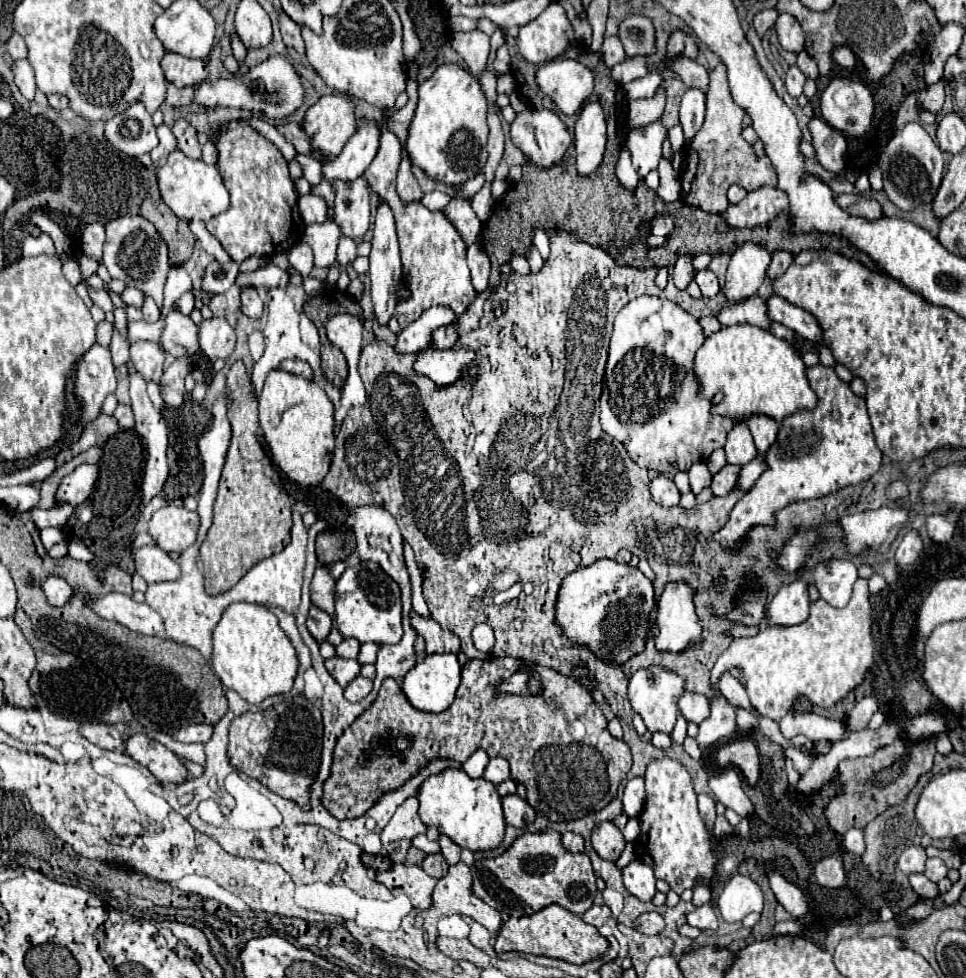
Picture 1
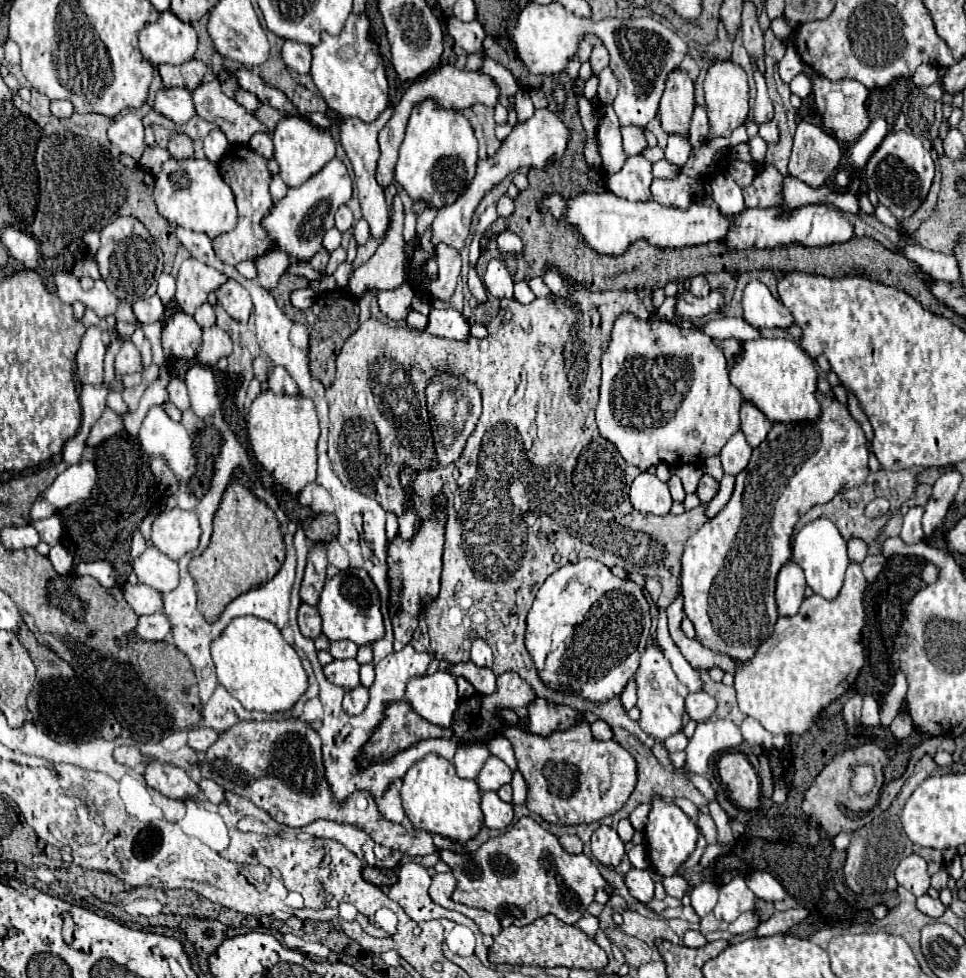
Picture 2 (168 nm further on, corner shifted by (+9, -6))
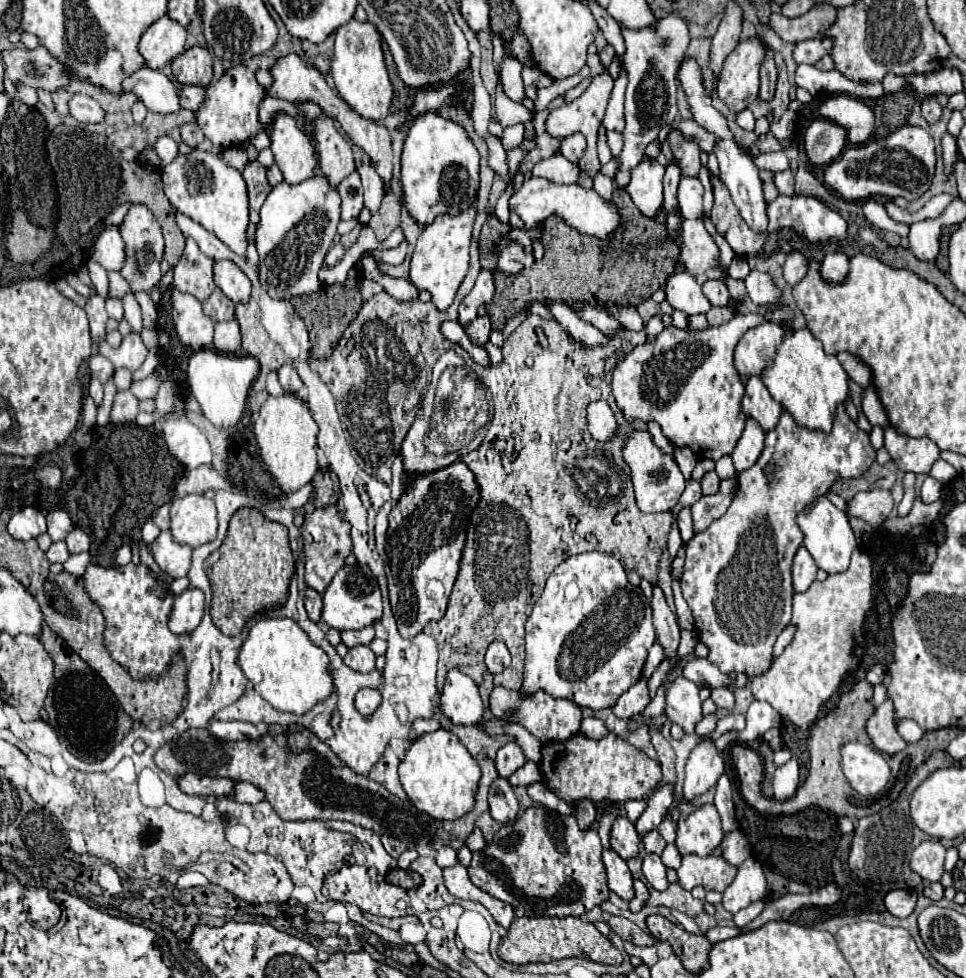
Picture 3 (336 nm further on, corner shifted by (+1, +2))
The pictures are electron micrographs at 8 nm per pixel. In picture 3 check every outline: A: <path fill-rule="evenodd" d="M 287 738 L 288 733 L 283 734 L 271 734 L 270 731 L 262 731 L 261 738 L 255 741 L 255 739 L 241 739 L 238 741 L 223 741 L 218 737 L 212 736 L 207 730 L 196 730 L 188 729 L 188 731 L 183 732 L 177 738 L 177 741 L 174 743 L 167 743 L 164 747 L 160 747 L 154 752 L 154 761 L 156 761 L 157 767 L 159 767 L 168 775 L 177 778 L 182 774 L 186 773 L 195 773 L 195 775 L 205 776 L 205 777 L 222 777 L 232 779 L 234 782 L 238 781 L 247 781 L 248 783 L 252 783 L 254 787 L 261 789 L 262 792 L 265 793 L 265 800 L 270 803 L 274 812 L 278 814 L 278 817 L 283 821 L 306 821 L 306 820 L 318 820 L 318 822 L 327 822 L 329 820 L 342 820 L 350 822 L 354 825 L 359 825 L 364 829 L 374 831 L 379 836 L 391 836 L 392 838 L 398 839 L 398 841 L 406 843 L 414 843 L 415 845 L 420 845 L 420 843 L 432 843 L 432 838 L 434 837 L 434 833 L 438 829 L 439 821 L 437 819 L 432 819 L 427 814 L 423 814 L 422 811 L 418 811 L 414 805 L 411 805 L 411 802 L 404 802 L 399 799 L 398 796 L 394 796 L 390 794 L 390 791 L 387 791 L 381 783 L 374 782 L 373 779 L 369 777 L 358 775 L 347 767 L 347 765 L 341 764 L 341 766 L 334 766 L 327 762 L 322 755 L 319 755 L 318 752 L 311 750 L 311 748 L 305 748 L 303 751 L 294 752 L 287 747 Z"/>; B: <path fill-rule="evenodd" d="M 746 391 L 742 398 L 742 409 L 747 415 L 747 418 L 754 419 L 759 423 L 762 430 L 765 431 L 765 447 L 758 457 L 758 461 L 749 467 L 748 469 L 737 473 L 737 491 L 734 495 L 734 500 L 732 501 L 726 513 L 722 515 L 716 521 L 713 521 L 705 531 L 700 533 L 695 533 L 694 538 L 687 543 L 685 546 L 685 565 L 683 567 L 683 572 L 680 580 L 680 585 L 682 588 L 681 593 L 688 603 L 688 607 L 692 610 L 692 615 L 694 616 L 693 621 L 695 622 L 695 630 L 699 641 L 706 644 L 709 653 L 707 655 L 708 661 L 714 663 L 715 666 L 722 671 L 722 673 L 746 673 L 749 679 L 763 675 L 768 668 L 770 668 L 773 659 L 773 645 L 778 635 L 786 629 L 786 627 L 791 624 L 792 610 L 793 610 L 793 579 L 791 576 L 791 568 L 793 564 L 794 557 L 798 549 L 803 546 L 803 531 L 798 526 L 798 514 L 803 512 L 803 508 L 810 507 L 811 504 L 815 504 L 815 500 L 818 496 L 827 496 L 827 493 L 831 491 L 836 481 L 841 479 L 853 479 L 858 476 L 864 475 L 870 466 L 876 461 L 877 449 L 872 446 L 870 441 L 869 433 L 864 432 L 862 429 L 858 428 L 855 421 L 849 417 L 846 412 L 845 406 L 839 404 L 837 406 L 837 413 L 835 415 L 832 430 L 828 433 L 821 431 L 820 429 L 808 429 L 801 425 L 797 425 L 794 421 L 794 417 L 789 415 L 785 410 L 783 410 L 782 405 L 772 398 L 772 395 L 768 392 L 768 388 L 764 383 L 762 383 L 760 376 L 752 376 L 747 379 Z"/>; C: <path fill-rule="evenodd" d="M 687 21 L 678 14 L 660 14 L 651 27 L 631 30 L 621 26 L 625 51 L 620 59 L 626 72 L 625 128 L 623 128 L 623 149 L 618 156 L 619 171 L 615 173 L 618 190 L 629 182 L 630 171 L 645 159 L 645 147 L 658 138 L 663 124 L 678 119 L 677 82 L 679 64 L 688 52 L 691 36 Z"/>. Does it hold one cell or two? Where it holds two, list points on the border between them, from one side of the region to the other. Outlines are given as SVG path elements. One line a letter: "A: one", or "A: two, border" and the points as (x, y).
A: one
B: two, border (783, 410), (777, 424), (765, 432)
C: one

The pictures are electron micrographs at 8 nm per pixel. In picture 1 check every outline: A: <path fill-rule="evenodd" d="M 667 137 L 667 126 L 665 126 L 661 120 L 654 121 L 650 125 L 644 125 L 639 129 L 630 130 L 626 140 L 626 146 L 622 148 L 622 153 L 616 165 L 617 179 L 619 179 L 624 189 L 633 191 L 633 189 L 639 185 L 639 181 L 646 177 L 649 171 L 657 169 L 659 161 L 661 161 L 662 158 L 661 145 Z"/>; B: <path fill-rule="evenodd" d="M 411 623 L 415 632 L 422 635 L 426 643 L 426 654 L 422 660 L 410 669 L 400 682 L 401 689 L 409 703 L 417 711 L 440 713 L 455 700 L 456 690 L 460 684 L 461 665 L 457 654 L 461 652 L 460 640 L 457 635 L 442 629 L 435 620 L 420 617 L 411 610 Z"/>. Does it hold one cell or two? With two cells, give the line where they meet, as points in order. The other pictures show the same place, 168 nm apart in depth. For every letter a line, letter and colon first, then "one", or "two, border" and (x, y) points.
A: two, border (626, 147), (632, 165), (641, 178)
B: two, border (426, 654), (429, 652), (445, 651), (456, 654)

